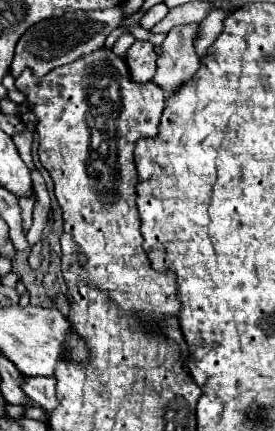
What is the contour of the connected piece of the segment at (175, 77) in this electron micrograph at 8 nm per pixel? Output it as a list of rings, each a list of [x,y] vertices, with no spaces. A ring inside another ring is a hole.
[[[175,26],[167,34],[161,44],[163,54],[157,58],[157,72],[153,76],[153,84],[163,88],[167,96],[175,94],[199,68],[199,58],[193,48],[193,40],[197,36],[197,26]]]

